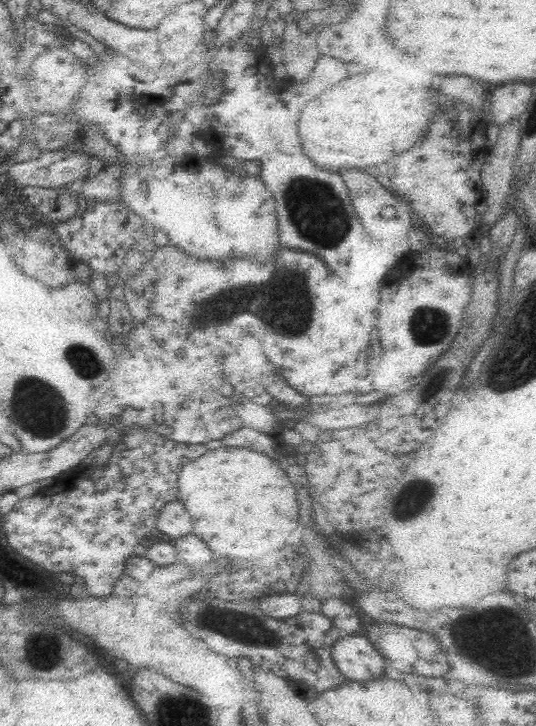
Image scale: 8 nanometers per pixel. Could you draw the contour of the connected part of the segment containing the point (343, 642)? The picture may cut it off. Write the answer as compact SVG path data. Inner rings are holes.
M364 635L339 638L331 651L336 669L347 681L372 681L383 673L387 658L380 655Z

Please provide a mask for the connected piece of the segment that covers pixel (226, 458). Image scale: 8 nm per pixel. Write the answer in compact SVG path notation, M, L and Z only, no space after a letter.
M223 444L182 466L177 479L178 500L193 521L193 534L208 542L210 551L222 554L220 558L232 552L248 552L248 560L256 560L264 552L276 552L278 548L270 546L272 538L288 540L300 524L294 480L284 476L280 466L260 452Z

